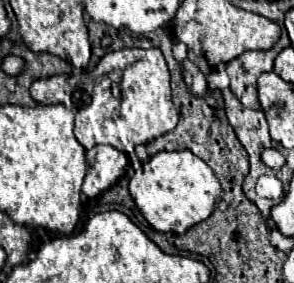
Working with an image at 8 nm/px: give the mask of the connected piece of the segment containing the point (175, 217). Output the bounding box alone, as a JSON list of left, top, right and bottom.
[128,151,221,235]

